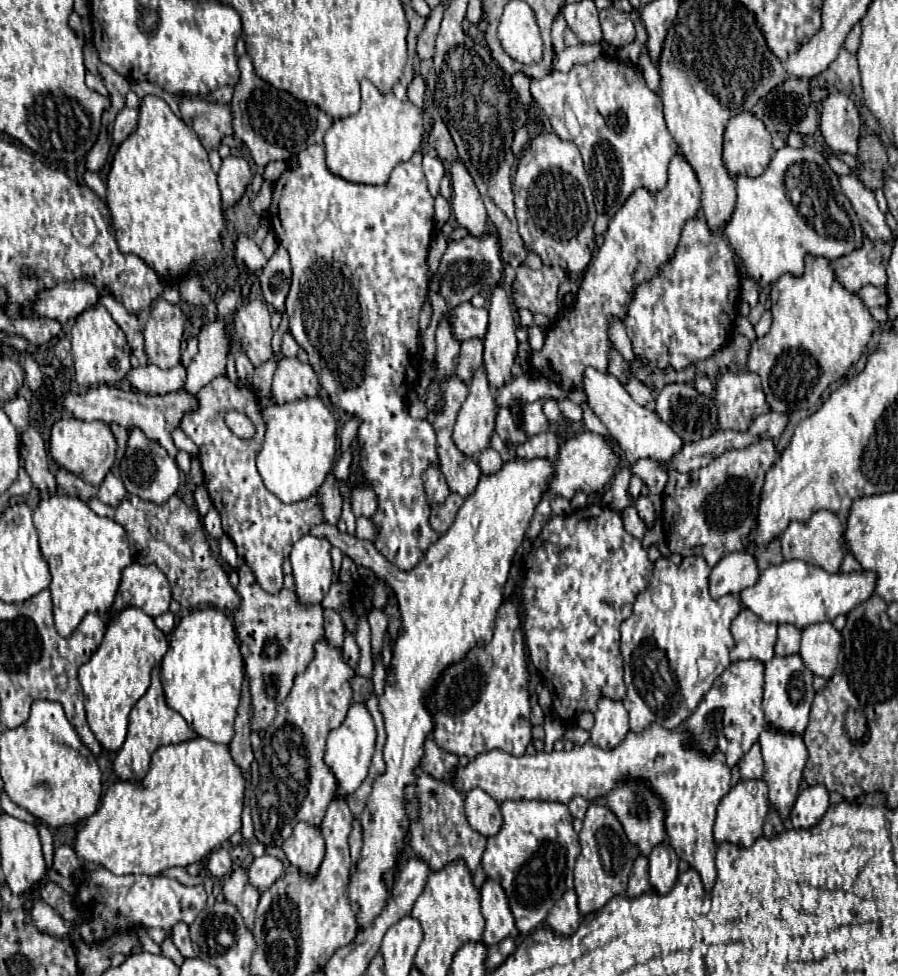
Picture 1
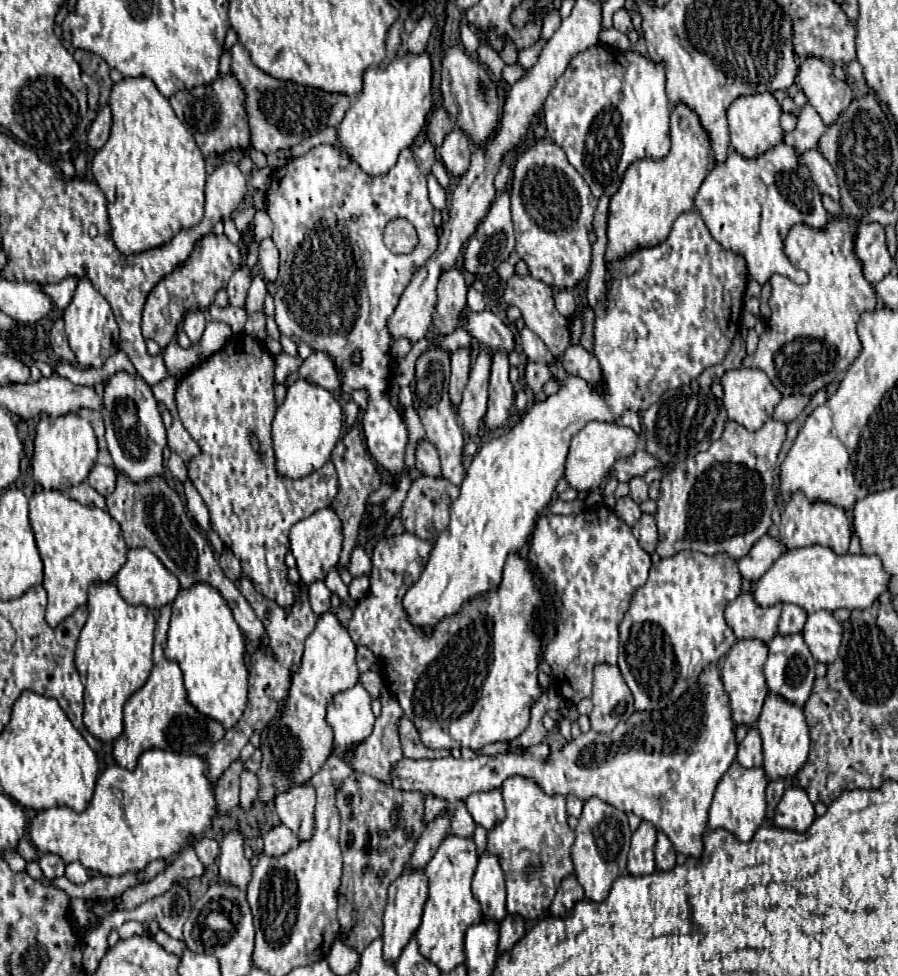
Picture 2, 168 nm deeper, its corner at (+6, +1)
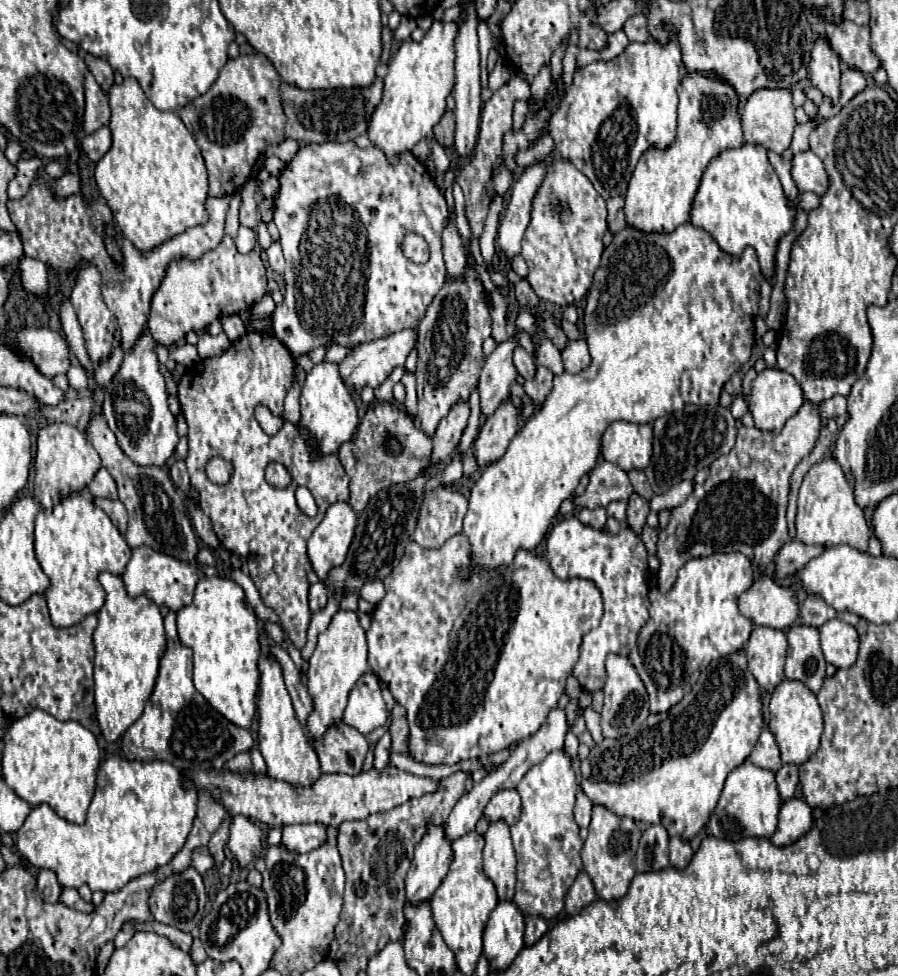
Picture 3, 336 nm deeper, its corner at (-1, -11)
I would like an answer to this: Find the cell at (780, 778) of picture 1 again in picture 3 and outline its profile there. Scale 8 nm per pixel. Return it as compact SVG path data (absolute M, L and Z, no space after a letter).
M782 681L772 697L770 697L770 723L768 729L774 733L776 743L780 747L780 759L784 765L802 765L812 753L816 753L822 735L822 713L814 693L808 693L804 685L796 685L796 681Z

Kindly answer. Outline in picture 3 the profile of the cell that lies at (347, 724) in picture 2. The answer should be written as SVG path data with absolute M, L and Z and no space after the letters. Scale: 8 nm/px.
M366 673L364 677L360 677L360 681L348 697L344 723L368 737L374 729L386 725L386 721L388 713L378 687L378 677L374 673Z

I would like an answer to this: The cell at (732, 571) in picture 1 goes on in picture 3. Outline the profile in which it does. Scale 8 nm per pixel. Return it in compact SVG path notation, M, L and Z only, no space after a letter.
M790 539L788 543L784 543L774 559L774 577L776 579L784 579L792 573L796 573L798 569L802 569L810 559L818 557L824 551L824 547L816 547L816 545L804 545L796 539Z

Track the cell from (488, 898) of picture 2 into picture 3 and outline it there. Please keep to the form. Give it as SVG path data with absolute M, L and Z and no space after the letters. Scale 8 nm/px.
M504 821L492 823L484 835L484 875L494 883L500 901L512 901L516 883L516 853Z

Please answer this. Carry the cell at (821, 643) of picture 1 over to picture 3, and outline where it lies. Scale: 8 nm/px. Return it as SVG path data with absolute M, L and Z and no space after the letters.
M832 619L820 627L820 645L826 663L846 669L856 661L858 653L858 633L854 627L840 619Z

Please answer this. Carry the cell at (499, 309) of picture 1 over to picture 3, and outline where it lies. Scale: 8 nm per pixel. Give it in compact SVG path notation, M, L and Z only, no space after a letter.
M504 399L502 405L486 419L478 437L476 437L476 457L480 467L500 459L504 449L518 433L518 409L510 399Z

